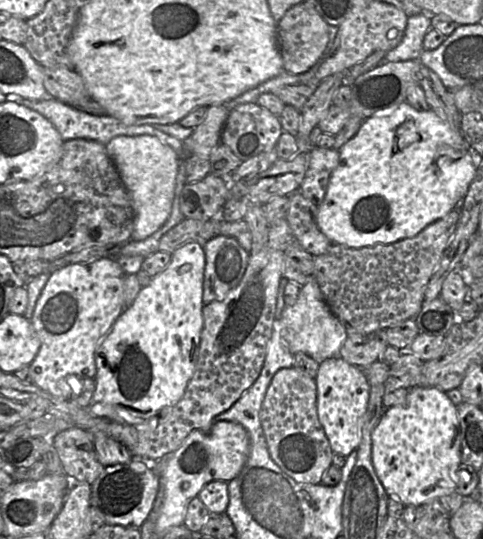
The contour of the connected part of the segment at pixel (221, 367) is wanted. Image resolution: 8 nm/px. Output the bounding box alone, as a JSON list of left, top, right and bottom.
[100,219,294,461]

